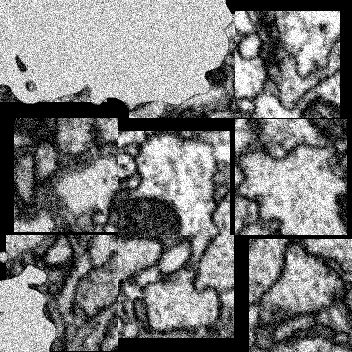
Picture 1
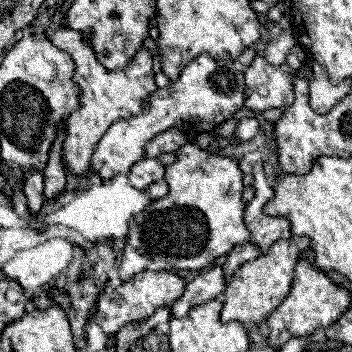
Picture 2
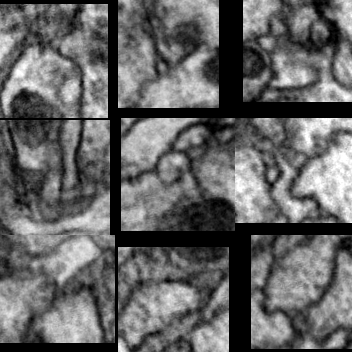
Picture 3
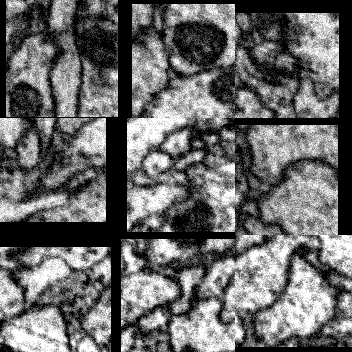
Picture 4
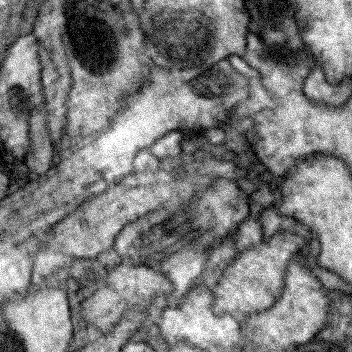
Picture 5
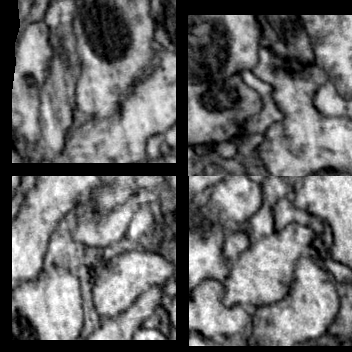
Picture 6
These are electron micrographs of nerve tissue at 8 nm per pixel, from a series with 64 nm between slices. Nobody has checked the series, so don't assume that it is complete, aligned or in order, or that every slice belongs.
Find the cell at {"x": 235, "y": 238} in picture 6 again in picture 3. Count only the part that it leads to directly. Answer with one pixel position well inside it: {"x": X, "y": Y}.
{"x": 255, "y": 275}

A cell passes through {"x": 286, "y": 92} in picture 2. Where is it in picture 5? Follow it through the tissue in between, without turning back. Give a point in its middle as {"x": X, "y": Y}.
{"x": 260, "y": 99}

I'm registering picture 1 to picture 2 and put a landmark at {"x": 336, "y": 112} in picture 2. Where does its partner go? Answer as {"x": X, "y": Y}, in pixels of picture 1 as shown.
{"x": 303, "y": 105}

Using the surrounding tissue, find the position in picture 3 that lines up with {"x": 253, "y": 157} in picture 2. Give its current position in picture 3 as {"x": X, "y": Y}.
{"x": 275, "y": 140}

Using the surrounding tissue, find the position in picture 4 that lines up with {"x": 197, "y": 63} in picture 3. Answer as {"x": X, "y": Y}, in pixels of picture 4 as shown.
{"x": 210, "y": 79}

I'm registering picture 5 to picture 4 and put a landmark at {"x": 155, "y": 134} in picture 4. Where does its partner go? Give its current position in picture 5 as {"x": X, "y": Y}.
{"x": 144, "y": 136}

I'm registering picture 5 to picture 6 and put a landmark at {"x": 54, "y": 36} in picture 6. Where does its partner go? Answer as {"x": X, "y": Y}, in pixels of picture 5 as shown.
{"x": 43, "y": 49}

